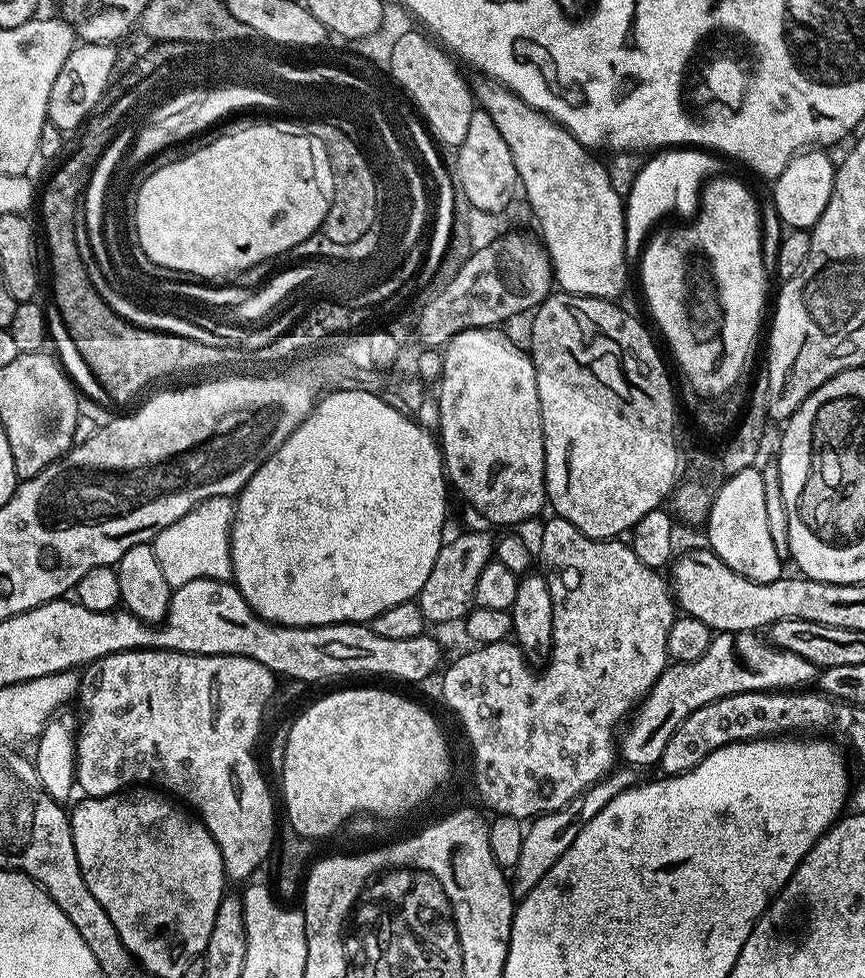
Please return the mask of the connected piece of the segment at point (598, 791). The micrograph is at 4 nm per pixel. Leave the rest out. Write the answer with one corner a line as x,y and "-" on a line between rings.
624,766
621,769
621,772
619,770
609,772
603,780
599,780
594,787
588,788
578,798
571,800
564,808
535,817
527,825
518,862
510,872
513,897
522,898
530,890
534,890
534,886
538,886
542,878
546,878
546,870
550,870
550,866
554,866
554,862
558,862
558,858
562,858
562,854
570,850
570,842
578,838
578,830
582,830
582,826
586,826
586,822
590,822
590,818
594,818
594,814
598,814
598,810
602,810
602,806
606,806
610,798
622,794
637,783
638,777
632,773
635,771
631,767

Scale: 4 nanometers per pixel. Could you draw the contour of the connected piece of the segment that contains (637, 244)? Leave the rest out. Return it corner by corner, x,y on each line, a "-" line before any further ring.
672,148
649,157
643,163
625,201
625,259
634,262
641,257
643,247
660,218
672,212
684,216
682,218
691,217
699,207
706,179
721,175
725,171
723,163
725,161
719,155
697,148

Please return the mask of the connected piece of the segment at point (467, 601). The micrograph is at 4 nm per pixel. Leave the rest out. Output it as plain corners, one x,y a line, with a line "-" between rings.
466,532
450,540
441,545
430,576
416,597
425,621
434,626
467,615
475,599
477,580
495,555
495,539
486,532

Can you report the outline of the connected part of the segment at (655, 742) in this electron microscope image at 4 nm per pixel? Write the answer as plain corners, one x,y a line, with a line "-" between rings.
718,632
702,658
685,664
669,663
619,733
618,752
623,763
628,766
641,764
644,768
659,765
662,750
666,750
666,742
670,742
674,730
678,730
694,710
718,698
743,692
802,690
817,683
816,665
802,658
802,654
782,650
762,637
755,632

